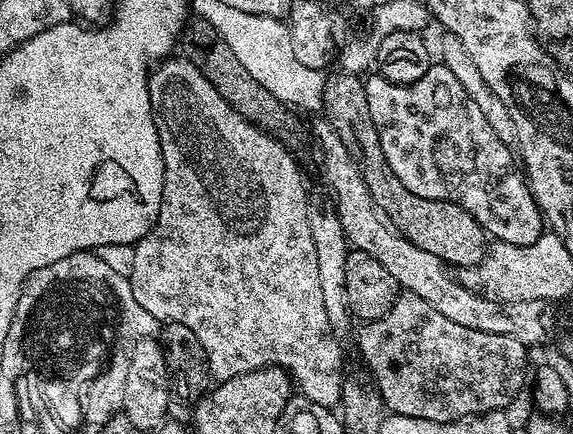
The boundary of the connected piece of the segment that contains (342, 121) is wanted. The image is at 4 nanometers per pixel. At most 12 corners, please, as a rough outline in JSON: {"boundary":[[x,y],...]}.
{"boundary":[[364,82],[322,84],[325,122],[383,219],[451,268],[477,268],[488,236],[460,205],[416,197],[392,173]]}

